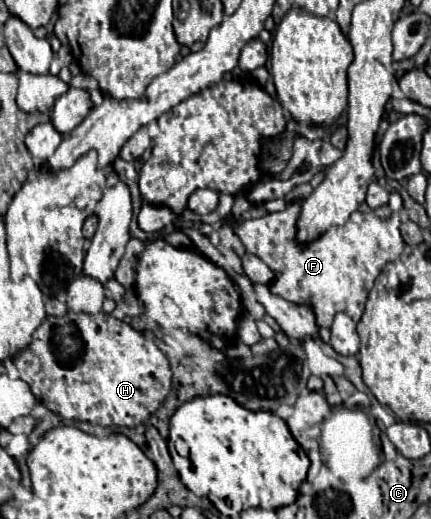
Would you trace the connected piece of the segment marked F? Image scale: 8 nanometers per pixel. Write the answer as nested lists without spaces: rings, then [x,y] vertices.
[[[291,203],[279,213],[241,221],[235,233],[247,253],[257,255],[273,273],[277,273],[269,283],[269,289],[275,295],[291,303],[311,305],[319,327],[331,327],[335,313],[347,313],[357,323],[365,311],[367,295],[373,289],[375,277],[381,273],[385,263],[395,261],[403,253],[405,243],[399,233],[399,213],[395,211],[391,217],[381,219],[373,213],[363,214],[357,210],[345,225],[329,229],[317,241],[305,245],[295,241],[297,215],[299,203]]]

